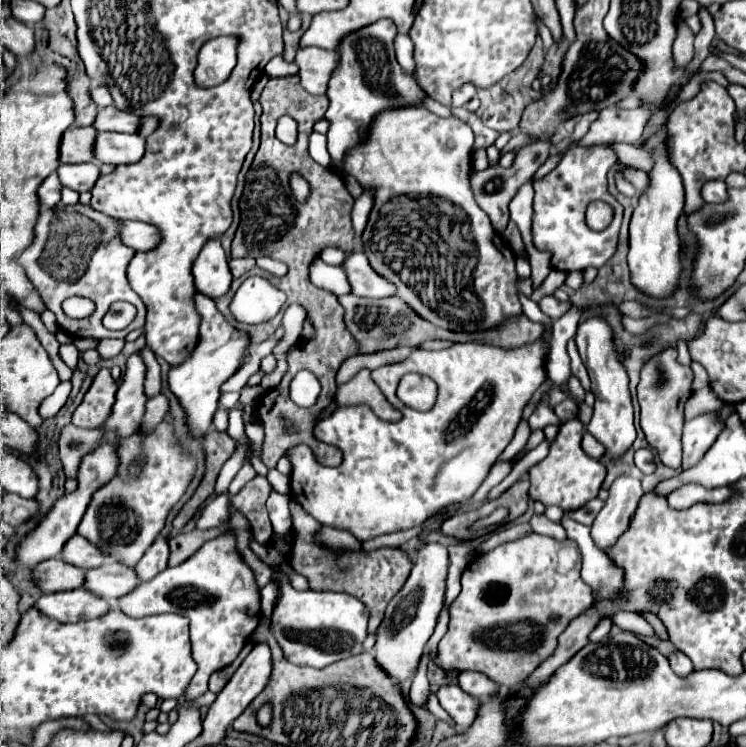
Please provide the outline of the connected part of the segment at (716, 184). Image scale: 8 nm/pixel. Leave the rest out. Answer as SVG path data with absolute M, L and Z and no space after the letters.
M709 181L709 183L705 183L703 199L707 203L725 203L729 199L727 185L723 181Z

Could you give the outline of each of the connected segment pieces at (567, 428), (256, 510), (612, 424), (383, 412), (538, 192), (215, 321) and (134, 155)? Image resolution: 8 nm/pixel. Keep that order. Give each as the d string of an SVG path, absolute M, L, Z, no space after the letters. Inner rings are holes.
M577 417L561 425L557 439L551 443L549 455L529 469L531 499L539 499L543 505L559 505L563 511L567 511L567 509L579 509L589 499L597 497L607 469L601 461L585 455L585 451L581 449L583 431L585 431L585 425Z
M255 477L253 481L249 481L233 499L231 503L245 513L245 517L251 521L253 527L254 538L261 545L267 545L271 535L273 535L273 527L269 521L269 513L265 509L265 501L269 497L269 493L273 491L271 483L265 477Z
M589 317L579 325L575 343L589 371L591 391L595 395L595 411L587 425L587 431L605 445L609 453L605 459L619 459L625 453L625 449L629 449L635 441L635 425L633 425L633 405L629 395L629 377L615 351L613 327L607 323L605 317Z
M361 369L355 377L351 377L347 383L339 385L335 403L337 407L347 407L347 405L369 405L373 413L385 421L399 421L401 413L393 409L385 397L381 395L379 387L373 383L369 369Z
M599 145L599 147L571 147L559 161L559 165L545 175L541 181L535 181L535 201L533 201L533 225L531 225L531 233L533 233L533 245L539 251L549 251L551 253L551 265L557 271L583 271L587 267L601 267L605 265L615 249L617 249L617 241L619 241L619 229L621 229L621 221L623 221L623 207L621 203L609 195L607 191L607 171L617 163L617 155L613 153L613 149L609 145ZM591 201L607 201L613 205L615 209L615 217L611 221L611 225L605 231L591 231L585 223L585 209Z
M197 293L195 305L197 305L197 311L201 313L201 343L185 363L169 371L169 387L185 407L193 435L199 437L199 435L205 435L213 423L213 415L219 407L219 387L231 375L235 375L237 369L243 365L247 347L251 341L249 341L249 333L235 329L223 317L223 313L217 309L213 299Z
M99 133L95 141L97 163L137 163L145 153L145 137L129 133Z

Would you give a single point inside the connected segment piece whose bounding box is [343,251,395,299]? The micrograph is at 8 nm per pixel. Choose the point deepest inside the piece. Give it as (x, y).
(364, 282)

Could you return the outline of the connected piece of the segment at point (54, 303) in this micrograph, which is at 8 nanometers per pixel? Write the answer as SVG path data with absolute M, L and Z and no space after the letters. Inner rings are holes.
M61 205L53 209L41 209L39 221L35 227L35 243L25 249L19 257L29 281L35 285L43 297L49 311L55 313L57 323L71 337L95 337L95 339L125 339L133 329L143 329L145 325L145 303L131 289L127 281L127 265L133 259L135 251L121 241L117 241L117 219L95 211L91 205ZM67 297L87 297L95 303L95 311L83 319L71 319L63 313L61 303ZM115 301L129 301L137 307L137 317L123 331L109 331L103 327L101 319L107 313L109 305Z

